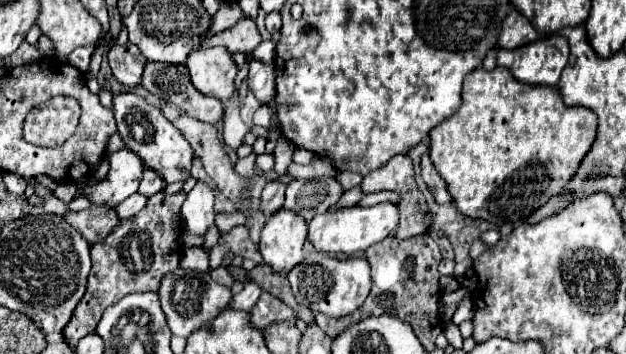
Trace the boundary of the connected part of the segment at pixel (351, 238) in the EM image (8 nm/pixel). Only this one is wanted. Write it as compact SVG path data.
M382 202L368 208L350 206L350 208L338 208L334 212L324 212L314 216L308 224L308 240L316 246L316 250L358 254L370 248L372 244L382 242L386 236L394 234L396 228L398 228L398 206L392 202Z

